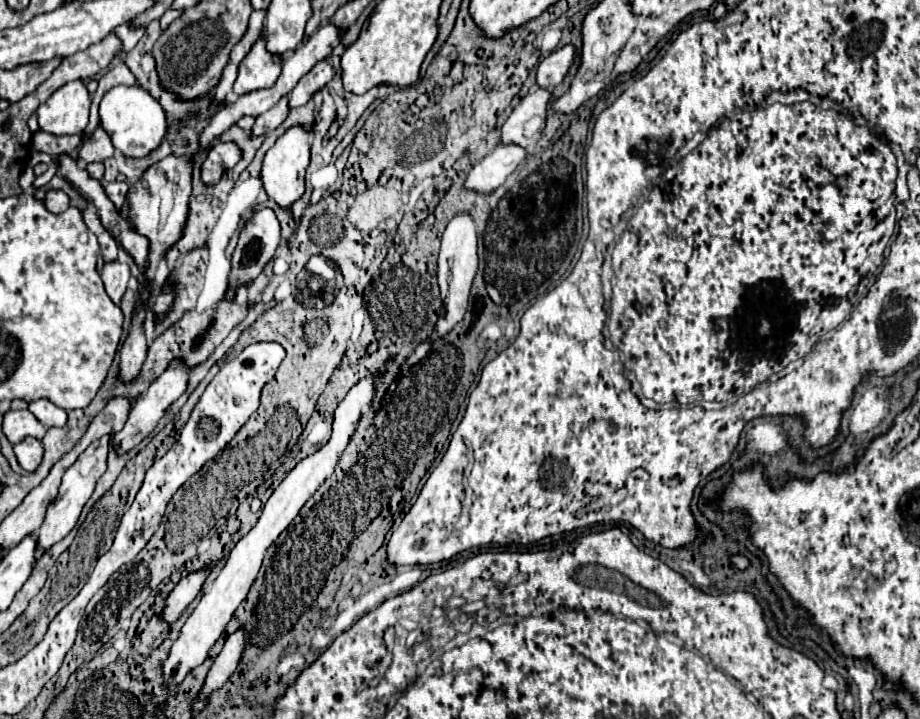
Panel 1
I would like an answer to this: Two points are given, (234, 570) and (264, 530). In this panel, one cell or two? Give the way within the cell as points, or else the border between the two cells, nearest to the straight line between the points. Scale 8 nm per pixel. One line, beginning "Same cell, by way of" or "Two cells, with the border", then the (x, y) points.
Same cell, by way of (249, 550)

